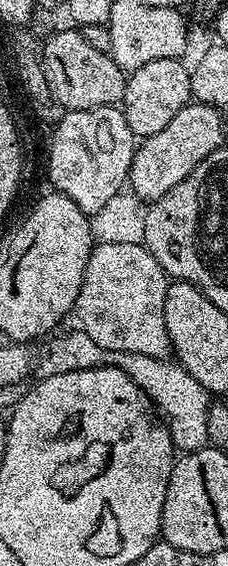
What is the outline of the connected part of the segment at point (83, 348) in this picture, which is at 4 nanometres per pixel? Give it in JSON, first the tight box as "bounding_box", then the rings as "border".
{"bounding_box":[35,330,211,453],"border":[[[83,330],[77,332],[65,332],[62,336],[54,335],[48,341],[45,353],[39,356],[35,364],[35,372],[38,377],[54,376],[55,374],[67,374],[71,370],[87,370],[88,368],[122,368],[135,386],[144,390],[150,402],[163,417],[163,423],[169,429],[173,439],[174,449],[182,453],[194,452],[209,444],[207,438],[207,409],[211,403],[211,394],[187,370],[180,364],[167,358],[151,358],[147,354],[131,354],[130,352],[116,352],[115,350],[103,350],[87,338]]]}

